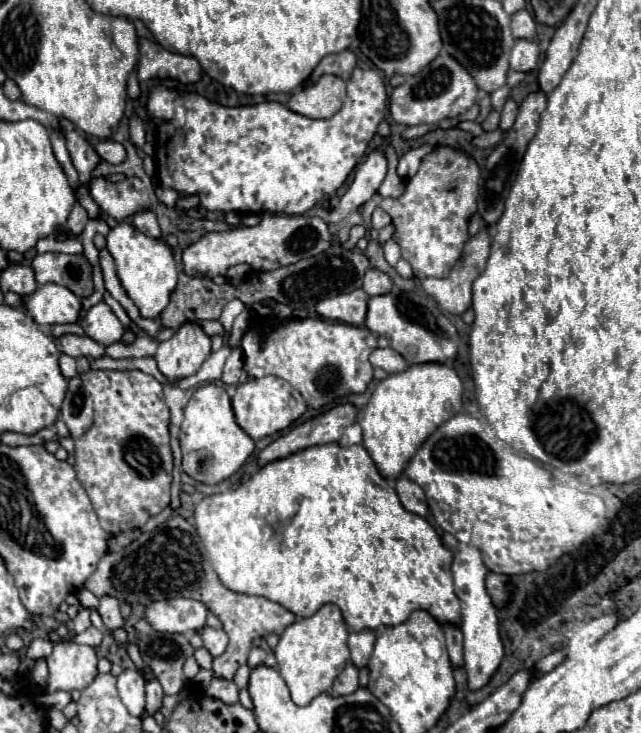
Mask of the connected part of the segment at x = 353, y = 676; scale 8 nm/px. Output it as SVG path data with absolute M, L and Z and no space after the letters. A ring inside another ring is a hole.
M348 662L332 686L332 694L352 694L358 688L358 668Z

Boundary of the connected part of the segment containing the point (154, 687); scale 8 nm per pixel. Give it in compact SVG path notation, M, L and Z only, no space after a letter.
M152 676L152 678L146 682L146 710L148 710L150 716L152 716L154 712L158 712L158 708L162 706L162 696L164 696L162 686L160 686L158 678Z

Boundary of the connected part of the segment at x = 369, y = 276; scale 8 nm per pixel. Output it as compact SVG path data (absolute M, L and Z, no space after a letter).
M370 268L364 276L364 292L368 296L380 296L380 294L388 294L392 290L392 280L388 274Z

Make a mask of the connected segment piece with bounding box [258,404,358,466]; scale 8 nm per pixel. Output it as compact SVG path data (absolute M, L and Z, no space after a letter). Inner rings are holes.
M338 404L276 438L272 444L268 444L260 454L260 466L268 464L272 460L284 458L288 454L294 454L298 450L304 450L308 446L316 444L330 444L338 442L344 434L344 430L354 424L358 418L358 408L354 404Z

